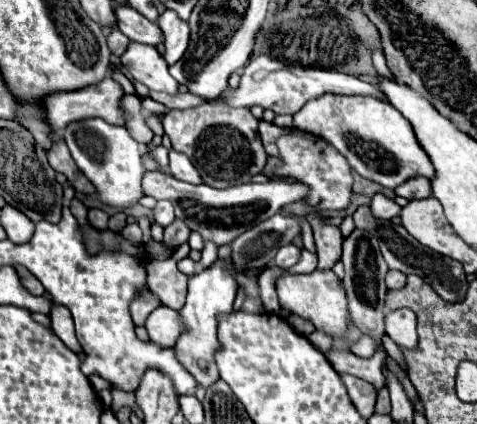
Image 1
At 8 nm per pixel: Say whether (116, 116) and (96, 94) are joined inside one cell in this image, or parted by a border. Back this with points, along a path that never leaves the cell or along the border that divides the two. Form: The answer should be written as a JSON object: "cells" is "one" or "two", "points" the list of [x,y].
{"cells":"one","points":[[101,110]]}

